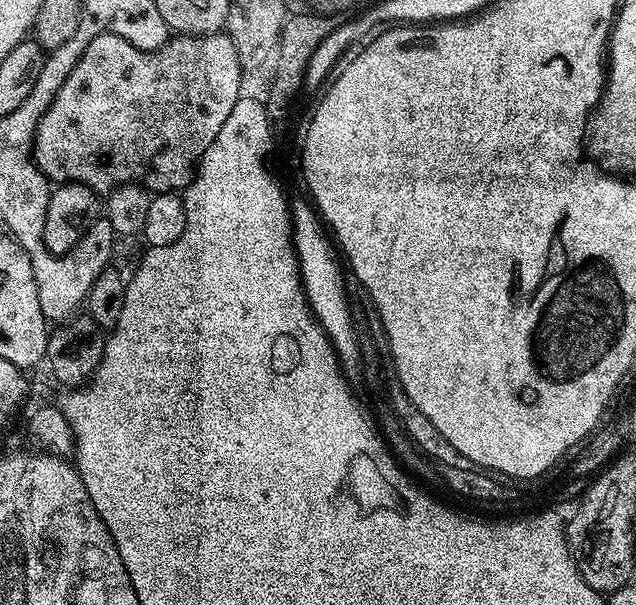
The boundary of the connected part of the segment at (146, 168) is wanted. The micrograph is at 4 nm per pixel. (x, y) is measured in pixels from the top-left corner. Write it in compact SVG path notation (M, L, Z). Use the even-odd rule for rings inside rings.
M225 31L214 32L211 36L184 36L175 35L167 40L163 48L158 48L154 52L141 52L136 46L132 46L124 38L113 36L111 32L100 34L88 42L84 54L80 54L80 62L72 66L72 74L64 78L64 86L52 98L52 106L40 118L38 129L34 135L34 164L45 174L46 179L55 185L60 184L83 184L88 186L96 193L109 194L118 185L141 185L151 193L175 192L185 190L190 181L193 180L196 165L201 160L208 146L220 134L220 126L232 114L232 106L236 106L239 96L242 95L242 82L244 71L240 64L240 58L236 46L234 45L233 35Z

